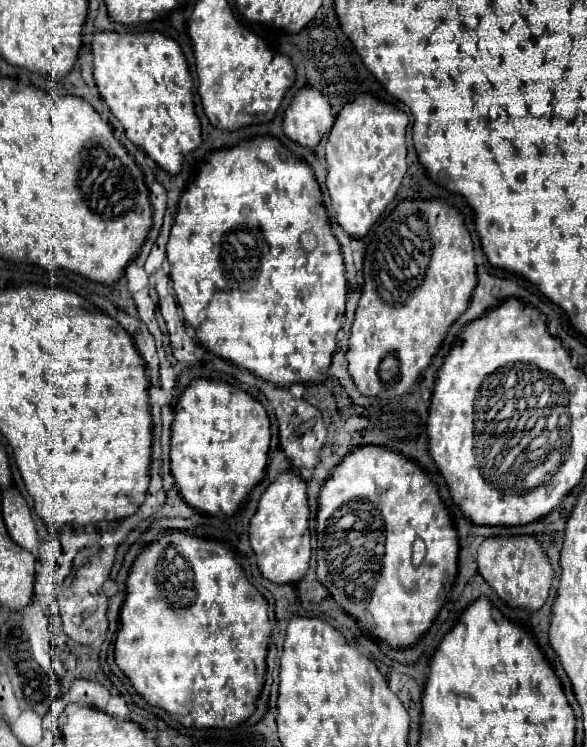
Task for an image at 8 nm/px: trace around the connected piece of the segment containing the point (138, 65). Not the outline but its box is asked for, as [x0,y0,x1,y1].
[92,31,202,175]

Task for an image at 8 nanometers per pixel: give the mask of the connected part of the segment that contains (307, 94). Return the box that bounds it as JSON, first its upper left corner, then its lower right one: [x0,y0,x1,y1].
[284,87,336,149]

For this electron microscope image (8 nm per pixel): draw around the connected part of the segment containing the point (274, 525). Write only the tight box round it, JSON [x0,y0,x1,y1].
[250,473,310,585]

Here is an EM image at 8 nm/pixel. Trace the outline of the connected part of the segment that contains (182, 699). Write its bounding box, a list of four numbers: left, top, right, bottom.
[116,531,270,729]

